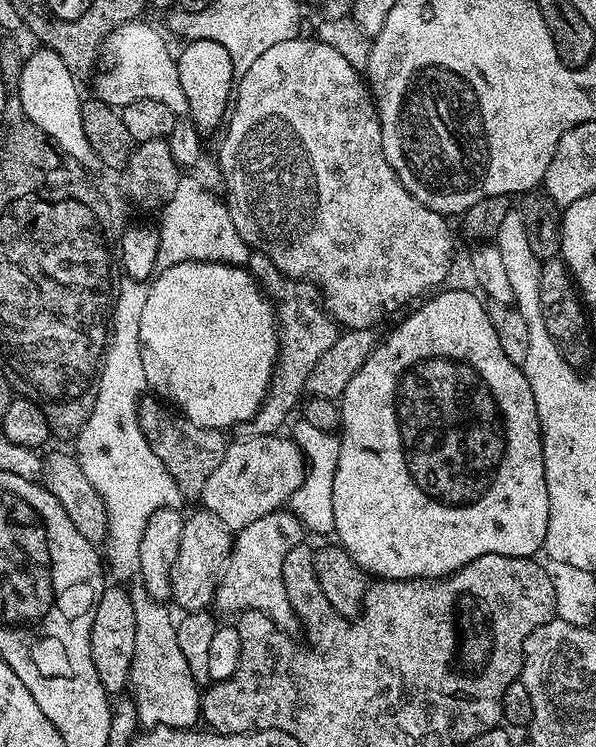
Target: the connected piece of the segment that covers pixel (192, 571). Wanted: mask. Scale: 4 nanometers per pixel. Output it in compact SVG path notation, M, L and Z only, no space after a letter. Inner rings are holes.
M197 510L193 516L189 515L185 519L182 542L178 542L178 558L172 567L171 603L176 603L185 613L203 611L213 603L220 573L232 552L233 539L233 533L209 512Z

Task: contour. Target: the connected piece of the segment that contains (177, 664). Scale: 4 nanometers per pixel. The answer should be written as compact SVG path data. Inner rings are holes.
M143 583L131 585L128 597L134 604L134 658L128 682L130 699L136 706L139 723L162 728L195 729L201 723L200 697L202 688L191 676L186 657L178 646L177 621L154 599ZM136 584L136 585L135 585ZM132 692L132 693L131 693ZM197 723L197 724L196 724Z

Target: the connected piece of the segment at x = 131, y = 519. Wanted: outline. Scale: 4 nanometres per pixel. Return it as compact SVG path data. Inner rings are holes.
M128 278L125 279L122 290L119 291L118 306L114 309L117 319L110 325L110 339L100 365L94 408L90 411L86 424L82 426L74 439L74 445L76 445L74 455L82 466L82 474L90 478L90 486L98 490L106 506L108 535L102 544L102 556L106 561L107 571L111 575L113 572L120 579L117 581L120 582L131 581L140 571L138 546L142 546L142 530L146 530L146 522L150 522L150 514L163 508L180 508L186 500L179 490L178 483L162 464L162 459L154 454L154 450L150 450L150 442L146 442L146 434L142 434L142 426L138 422L138 406L142 397L149 391L146 370L142 370L142 346L140 345L142 309L146 307L148 290L147 283Z

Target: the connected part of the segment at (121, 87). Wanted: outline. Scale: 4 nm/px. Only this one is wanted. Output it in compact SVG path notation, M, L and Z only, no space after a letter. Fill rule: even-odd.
M140 18L131 20L118 26L104 37L102 45L104 77L96 84L95 95L102 102L106 102L110 107L117 110L125 108L130 102L142 102L142 98L154 98L154 102L166 102L166 106L170 106L170 110L174 110L176 117L187 117L188 103L186 102L186 94L182 90L182 82L178 82L176 56L174 52L168 49L168 44L164 41L165 33L163 31L160 33L154 25L143 24L144 22Z

